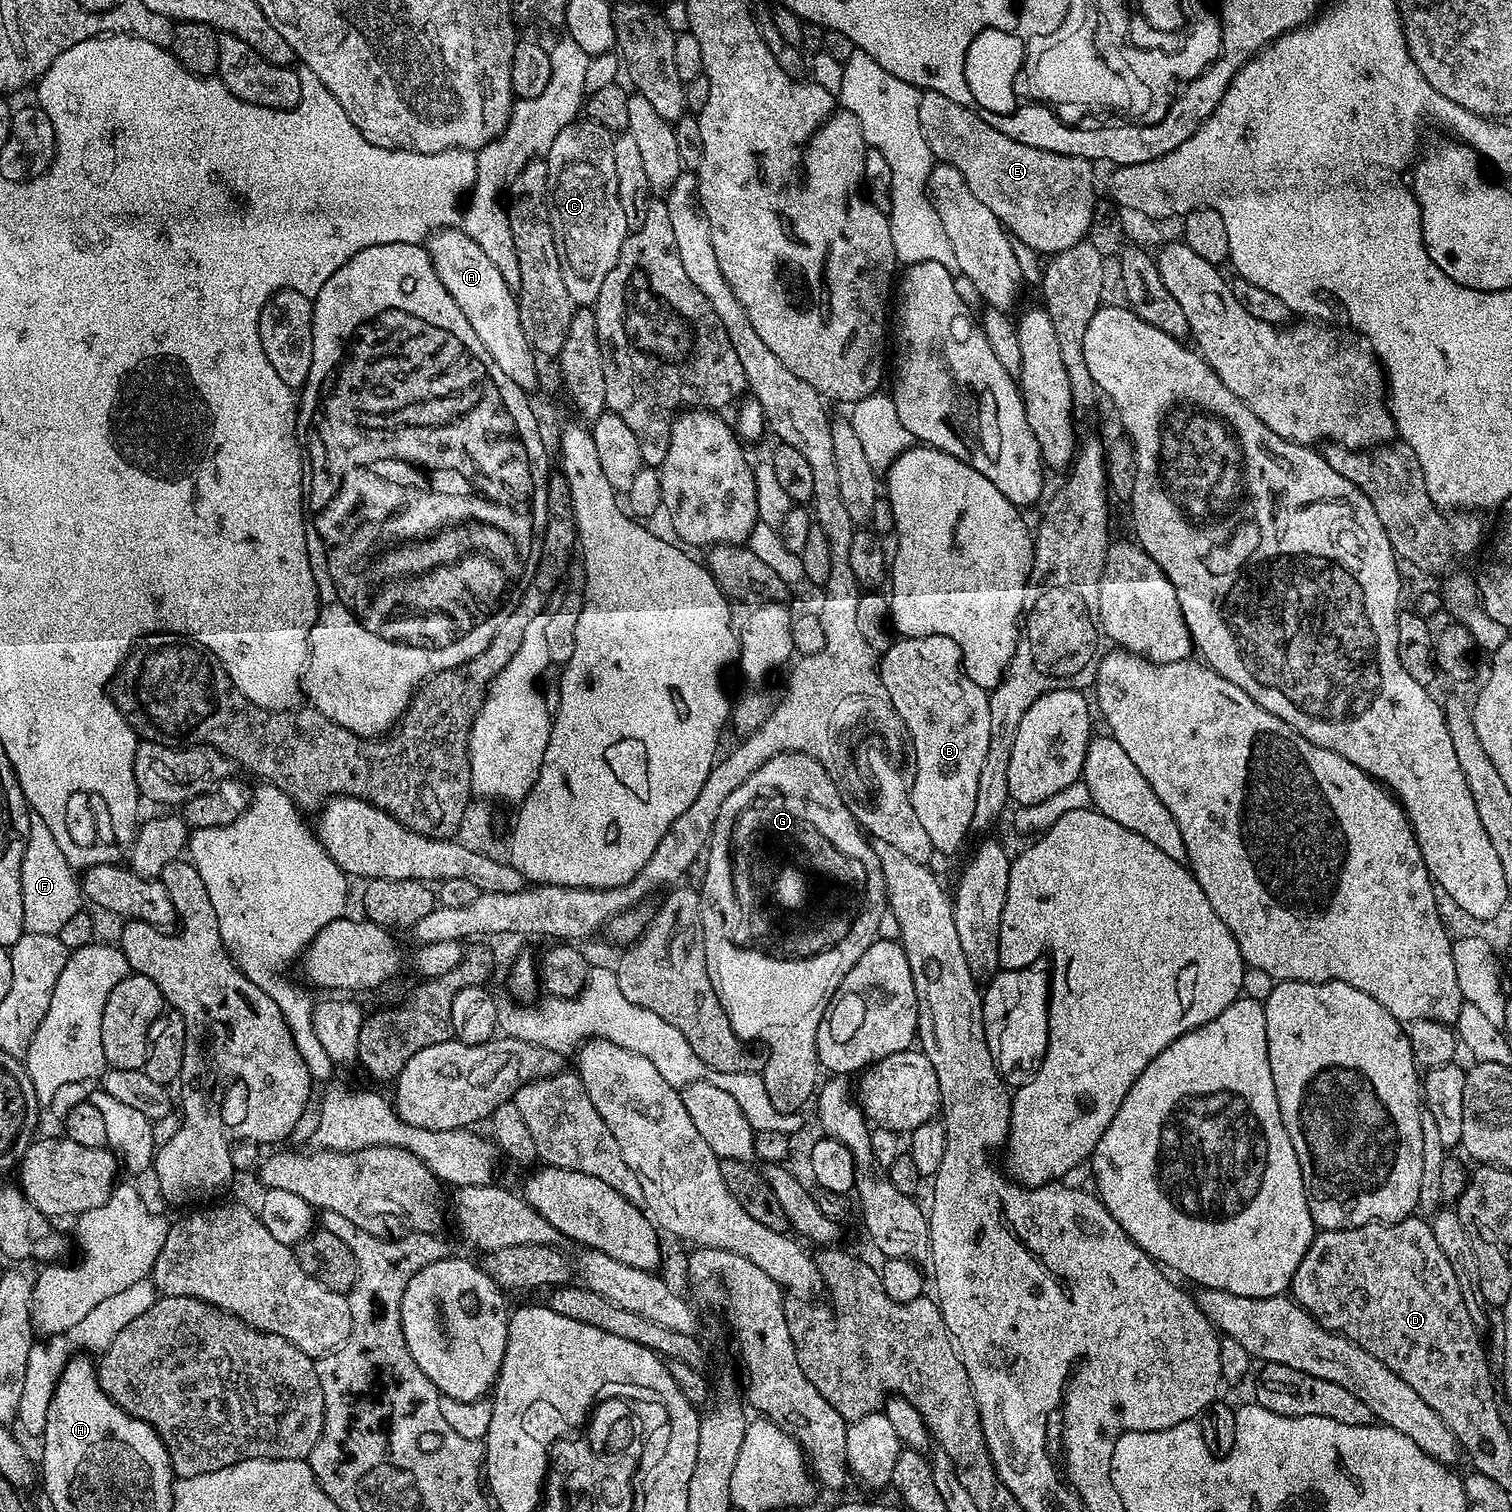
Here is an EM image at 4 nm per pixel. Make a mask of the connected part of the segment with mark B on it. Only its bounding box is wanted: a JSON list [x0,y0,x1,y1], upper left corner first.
[878,636,990,852]

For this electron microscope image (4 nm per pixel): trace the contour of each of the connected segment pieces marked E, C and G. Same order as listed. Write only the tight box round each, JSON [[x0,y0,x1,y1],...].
[[918,91,1098,254],[546,118,630,306],[698,752,888,1112]]

